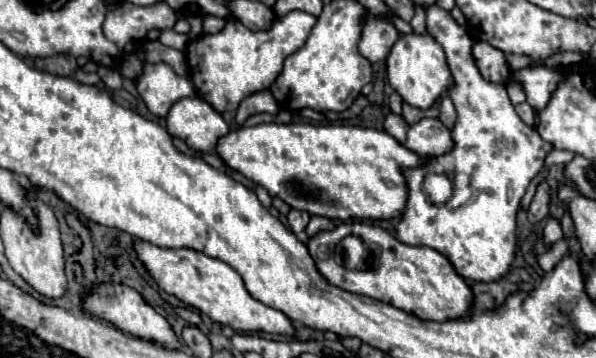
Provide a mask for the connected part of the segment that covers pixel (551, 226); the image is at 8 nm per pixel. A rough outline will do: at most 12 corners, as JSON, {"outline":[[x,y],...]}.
{"outline":[[546,222],[542,242],[556,244],[562,238],[560,222]]}

